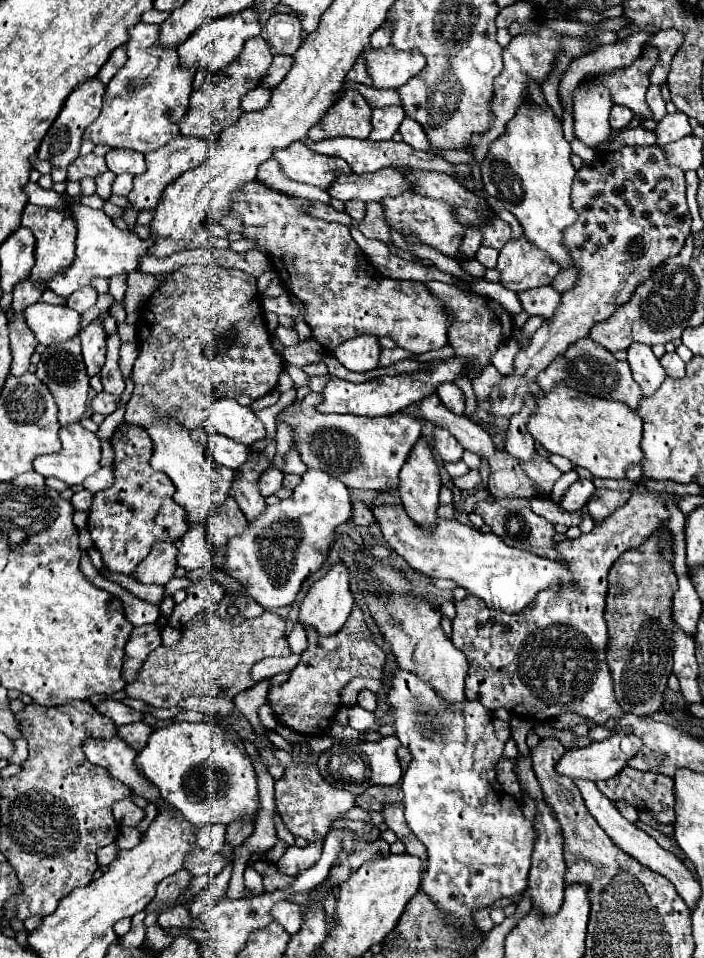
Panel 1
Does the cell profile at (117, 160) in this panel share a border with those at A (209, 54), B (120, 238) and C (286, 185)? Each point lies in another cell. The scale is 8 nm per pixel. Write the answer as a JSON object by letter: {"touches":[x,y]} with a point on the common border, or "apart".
{"A":"apart","B":"apart","C":"apart"}

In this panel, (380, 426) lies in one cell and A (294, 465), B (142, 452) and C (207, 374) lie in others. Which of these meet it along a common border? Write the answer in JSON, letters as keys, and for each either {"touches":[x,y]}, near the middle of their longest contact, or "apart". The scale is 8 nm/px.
{"A":{"touches":[300,456]},"B":"apart","C":"apart"}

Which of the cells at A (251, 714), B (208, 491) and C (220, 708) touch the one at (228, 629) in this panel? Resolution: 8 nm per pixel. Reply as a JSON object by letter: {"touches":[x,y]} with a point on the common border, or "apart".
{"A":{"touches":[243,690]},"B":"apart","C":{"touches":[204,695]}}

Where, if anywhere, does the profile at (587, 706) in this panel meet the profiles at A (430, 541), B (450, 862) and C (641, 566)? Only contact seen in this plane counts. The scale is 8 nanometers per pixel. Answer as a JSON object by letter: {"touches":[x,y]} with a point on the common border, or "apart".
{"A":{"touches":[532,600]},"B":{"touches":[481,704]},"C":{"touches":[606,622]}}

